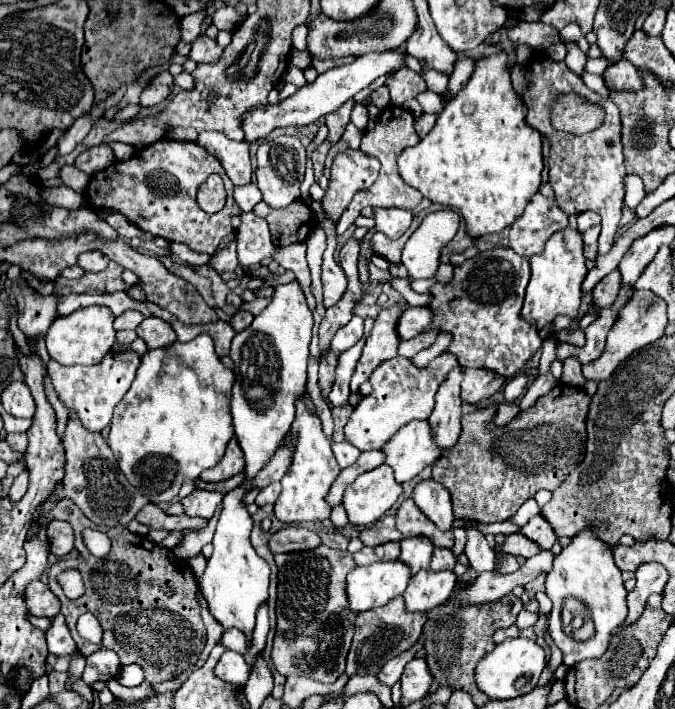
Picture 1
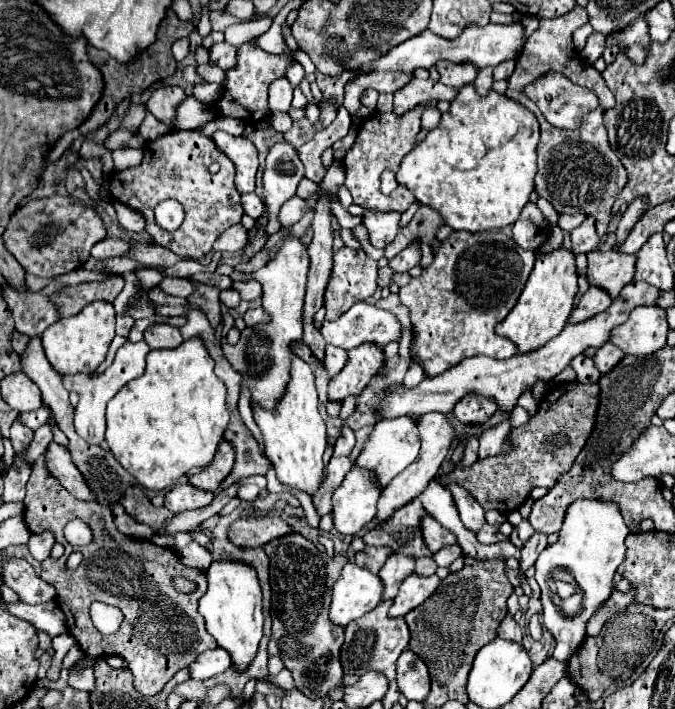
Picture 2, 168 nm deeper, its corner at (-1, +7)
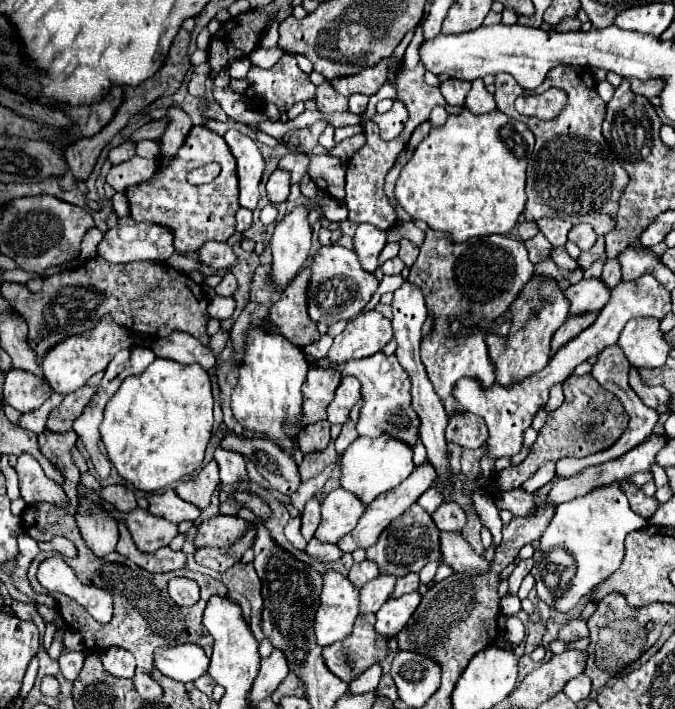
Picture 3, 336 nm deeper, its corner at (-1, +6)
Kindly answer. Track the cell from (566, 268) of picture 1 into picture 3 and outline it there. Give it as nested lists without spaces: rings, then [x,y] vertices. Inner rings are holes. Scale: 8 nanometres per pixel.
[[[536,275],[524,285],[520,297],[510,305],[510,311],[506,311],[504,315],[512,323],[510,335],[508,337],[498,335],[494,337],[492,333],[486,335],[486,347],[490,353],[490,361],[494,361],[498,385],[510,387],[546,367],[550,359],[550,339],[556,333],[556,329],[566,321],[568,307],[570,303],[558,289],[556,281]]]

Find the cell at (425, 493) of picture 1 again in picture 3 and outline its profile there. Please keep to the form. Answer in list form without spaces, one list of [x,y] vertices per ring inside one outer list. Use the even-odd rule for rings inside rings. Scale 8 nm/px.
[[[432,487],[432,489],[428,489],[426,493],[422,493],[416,503],[418,503],[422,509],[426,509],[428,513],[434,513],[434,511],[438,509],[438,505],[444,503],[444,499],[442,499],[440,491],[438,491],[436,487]]]

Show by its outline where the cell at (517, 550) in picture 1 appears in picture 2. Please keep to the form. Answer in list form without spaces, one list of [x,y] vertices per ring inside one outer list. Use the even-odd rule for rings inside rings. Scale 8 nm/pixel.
[[[490,524],[482,526],[482,530],[476,534],[476,538],[482,540],[482,544],[494,544],[494,542],[498,542],[498,540],[510,540],[510,536],[500,534],[498,528],[494,528],[494,526],[490,526]]]

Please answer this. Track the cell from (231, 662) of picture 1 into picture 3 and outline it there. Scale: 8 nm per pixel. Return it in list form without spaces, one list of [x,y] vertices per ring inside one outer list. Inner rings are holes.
[[[194,643],[172,645],[166,649],[158,649],[158,653],[154,653],[154,667],[162,671],[166,677],[182,683],[196,681],[198,677],[206,675],[208,665],[210,659],[200,649],[200,645]]]

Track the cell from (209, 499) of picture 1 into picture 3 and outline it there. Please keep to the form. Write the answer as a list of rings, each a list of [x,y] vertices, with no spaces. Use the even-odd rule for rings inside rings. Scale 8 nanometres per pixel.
[[[166,489],[156,495],[148,495],[148,511],[156,517],[164,517],[170,523],[180,525],[182,521],[196,521],[200,517],[198,507],[182,501],[174,489]]]

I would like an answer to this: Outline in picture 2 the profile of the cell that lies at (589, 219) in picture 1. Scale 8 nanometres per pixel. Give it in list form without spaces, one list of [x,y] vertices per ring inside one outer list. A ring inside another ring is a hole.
[[[562,214],[558,220],[558,226],[562,230],[574,230],[576,226],[580,226],[586,220],[586,214]]]

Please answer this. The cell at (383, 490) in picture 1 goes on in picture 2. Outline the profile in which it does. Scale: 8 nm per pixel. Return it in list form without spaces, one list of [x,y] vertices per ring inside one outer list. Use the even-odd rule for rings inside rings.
[[[358,466],[352,468],[332,496],[334,528],[340,534],[358,534],[374,520],[382,490],[384,488],[378,488],[378,480],[374,480],[370,472],[362,472]]]

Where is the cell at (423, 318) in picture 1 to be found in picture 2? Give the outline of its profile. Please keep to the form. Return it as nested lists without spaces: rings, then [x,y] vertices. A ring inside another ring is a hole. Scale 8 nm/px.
[[[358,302],[338,320],[324,320],[320,334],[328,344],[344,350],[350,350],[362,342],[386,346],[388,342],[400,340],[402,324],[392,312],[380,310],[368,302]]]

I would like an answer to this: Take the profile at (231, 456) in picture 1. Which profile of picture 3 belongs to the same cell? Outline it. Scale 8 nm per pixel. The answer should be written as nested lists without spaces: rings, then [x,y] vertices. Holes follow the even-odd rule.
[[[210,461],[194,479],[178,483],[178,487],[174,491],[180,499],[196,505],[198,509],[206,509],[210,505],[210,497],[212,497],[214,489],[218,487],[218,483],[220,483],[218,465],[216,465],[216,461]]]

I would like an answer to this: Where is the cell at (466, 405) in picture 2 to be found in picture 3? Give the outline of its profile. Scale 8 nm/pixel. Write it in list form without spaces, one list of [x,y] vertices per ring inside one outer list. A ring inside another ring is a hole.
[[[458,413],[448,421],[446,441],[464,449],[478,449],[486,443],[488,429],[484,419],[474,413]]]

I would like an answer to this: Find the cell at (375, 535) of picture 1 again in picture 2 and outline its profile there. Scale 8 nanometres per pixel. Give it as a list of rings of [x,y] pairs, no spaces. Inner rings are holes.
[[[414,498],[410,504],[398,508],[386,522],[368,530],[362,540],[368,546],[390,546],[394,552],[410,556],[430,556],[430,550],[422,542],[420,518],[426,514],[420,500]]]

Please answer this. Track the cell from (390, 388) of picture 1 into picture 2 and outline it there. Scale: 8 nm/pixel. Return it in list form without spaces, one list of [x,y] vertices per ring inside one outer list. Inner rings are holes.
[[[632,280],[630,284],[626,284],[620,292],[618,298],[614,298],[612,306],[606,312],[600,312],[598,316],[586,320],[586,322],[578,322],[578,324],[568,324],[564,328],[562,334],[558,334],[554,340],[550,340],[544,348],[538,348],[534,352],[526,352],[526,354],[516,354],[508,360],[494,360],[488,356],[474,356],[474,358],[466,358],[462,362],[458,362],[454,368],[448,368],[446,372],[438,374],[438,376],[424,376],[424,380],[416,386],[416,388],[406,388],[404,384],[396,384],[394,388],[386,390],[386,398],[382,400],[380,408],[376,410],[376,418],[398,418],[402,414],[428,414],[428,412],[452,412],[454,404],[466,394],[466,392],[474,392],[480,396],[488,396],[494,398],[494,402],[498,404],[500,410],[510,412],[516,406],[518,396],[532,388],[536,380],[552,380],[558,372],[562,372],[568,362],[576,356],[582,354],[584,348],[594,346],[600,348],[604,342],[608,342],[610,338],[610,330],[614,326],[620,326],[622,322],[626,322],[628,314],[642,304],[656,304],[658,298],[658,288],[646,284],[646,282],[636,282]]]

